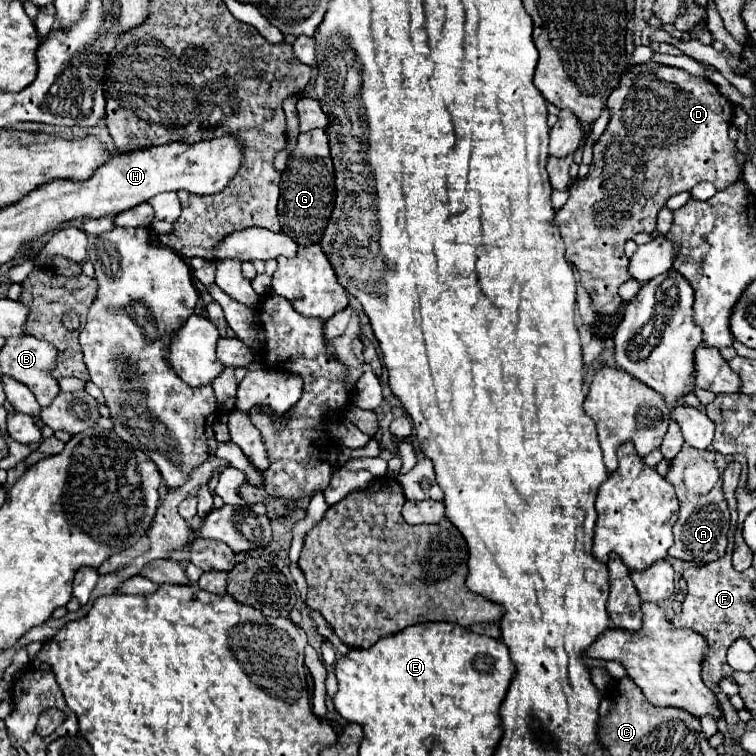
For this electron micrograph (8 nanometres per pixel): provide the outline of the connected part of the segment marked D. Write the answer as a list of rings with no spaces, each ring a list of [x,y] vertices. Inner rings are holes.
[[[645,62],[623,74],[621,84],[609,96],[607,106],[611,120],[593,146],[591,170],[587,178],[575,182],[573,198],[555,212],[553,222],[561,230],[567,260],[579,270],[581,284],[593,298],[597,312],[615,314],[621,304],[617,288],[629,280],[623,244],[639,232],[651,234],[655,230],[657,214],[669,196],[691,190],[699,182],[713,182],[717,190],[725,190],[739,180],[741,170],[735,160],[735,142],[727,134],[733,118],[733,104],[707,78],[697,78],[679,68]]]

